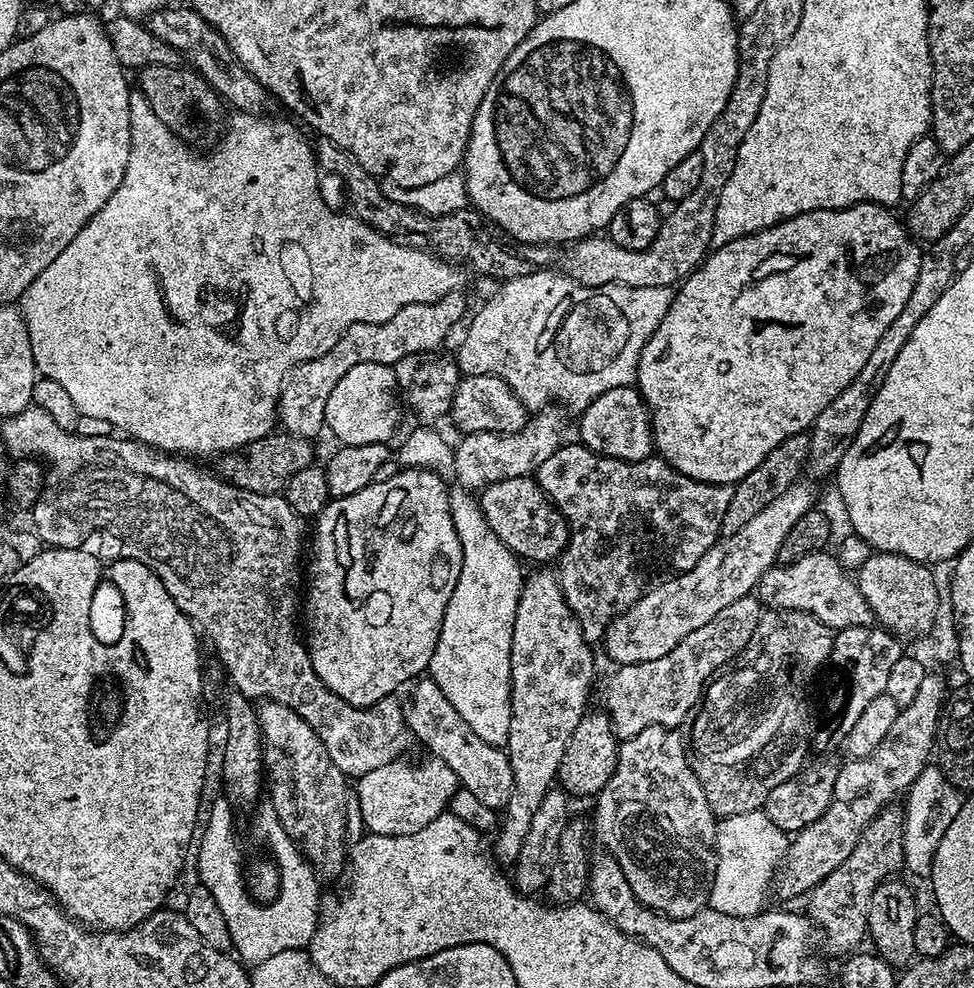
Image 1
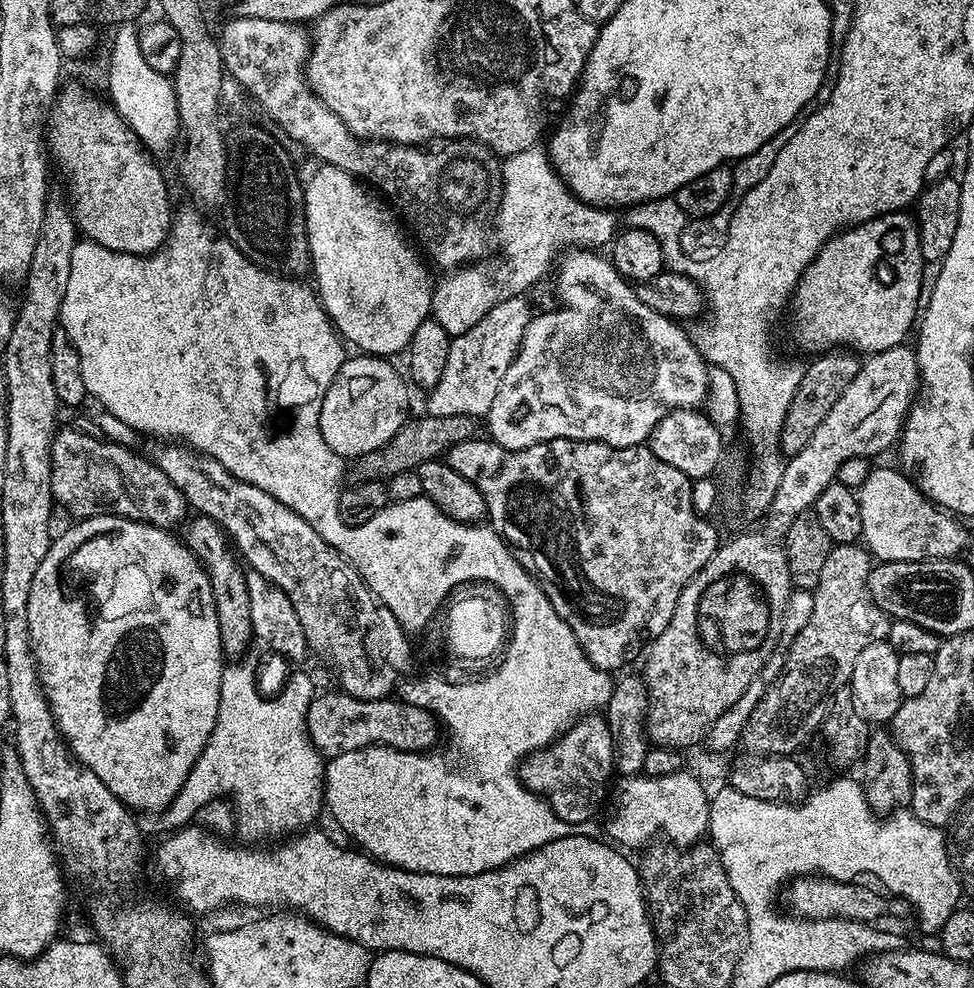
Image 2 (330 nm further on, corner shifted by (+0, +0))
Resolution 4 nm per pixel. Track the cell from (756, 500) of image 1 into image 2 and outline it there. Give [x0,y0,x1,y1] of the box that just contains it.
[779,350,862,458]

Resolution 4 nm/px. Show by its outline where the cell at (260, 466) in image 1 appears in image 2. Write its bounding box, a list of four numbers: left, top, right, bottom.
[350,415,477,482]

